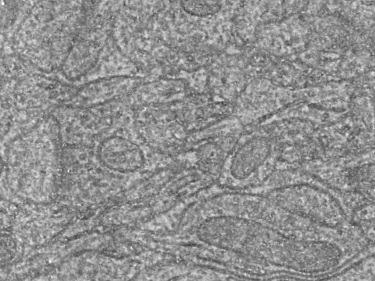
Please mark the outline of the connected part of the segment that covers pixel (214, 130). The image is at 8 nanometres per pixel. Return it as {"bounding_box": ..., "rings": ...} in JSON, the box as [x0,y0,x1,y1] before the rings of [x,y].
{"bounding_box":[182,76,357,151],"rings":[[[264,76],[251,78],[234,102],[231,114],[201,130],[189,132],[182,151],[198,151],[208,143],[217,143],[229,135],[241,135],[257,127],[273,126],[279,122],[300,119],[311,122],[315,129],[338,122],[351,114],[351,100],[357,91],[356,81],[331,78],[328,82],[301,88],[276,84]]]}

